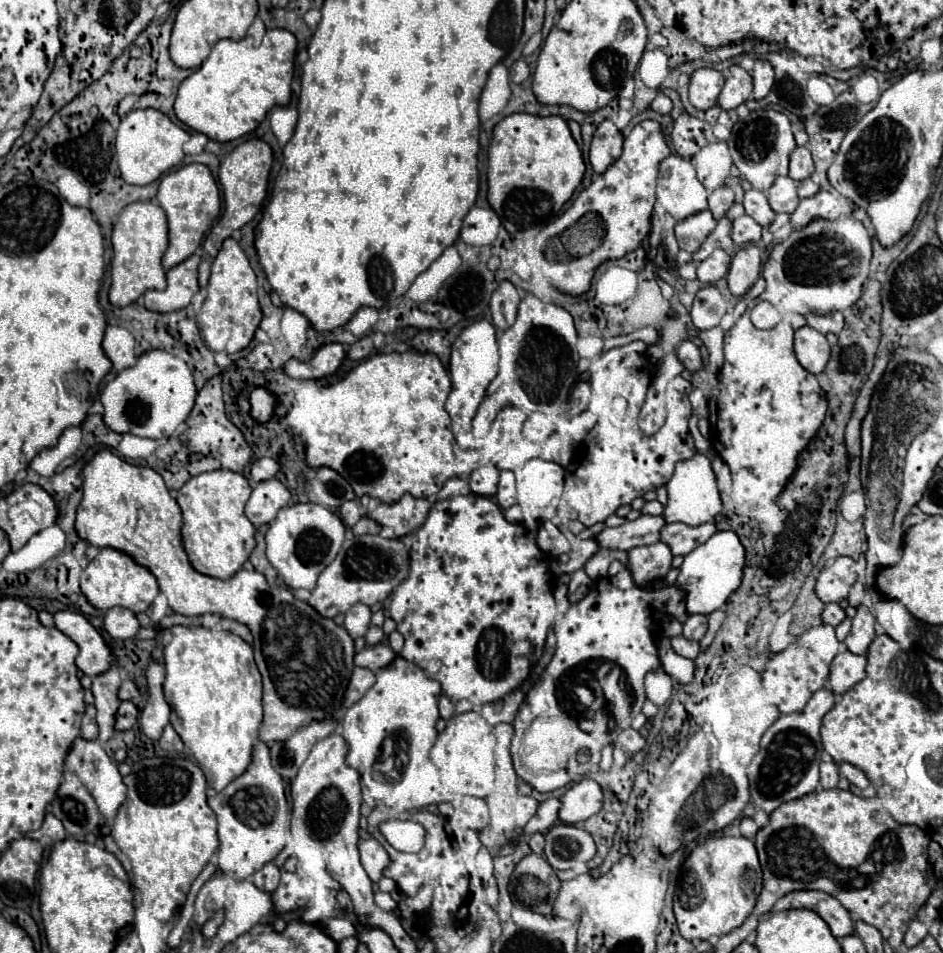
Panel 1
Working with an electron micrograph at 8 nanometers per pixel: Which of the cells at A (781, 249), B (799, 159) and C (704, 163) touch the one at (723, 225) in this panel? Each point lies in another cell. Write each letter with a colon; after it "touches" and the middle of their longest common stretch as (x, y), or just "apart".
A: apart
B: apart
C: apart

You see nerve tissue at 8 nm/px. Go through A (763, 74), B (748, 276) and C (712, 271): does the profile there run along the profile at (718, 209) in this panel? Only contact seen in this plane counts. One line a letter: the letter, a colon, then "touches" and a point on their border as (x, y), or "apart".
A: apart
B: apart
C: apart

